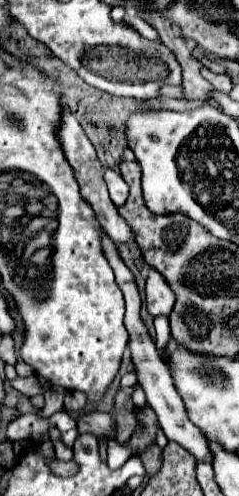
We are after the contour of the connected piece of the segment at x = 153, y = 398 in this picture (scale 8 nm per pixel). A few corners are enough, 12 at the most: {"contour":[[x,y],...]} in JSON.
{"contour":[[104,233],[102,249],[126,299],[132,363],[168,441],[212,463],[140,315],[132,271]]}

